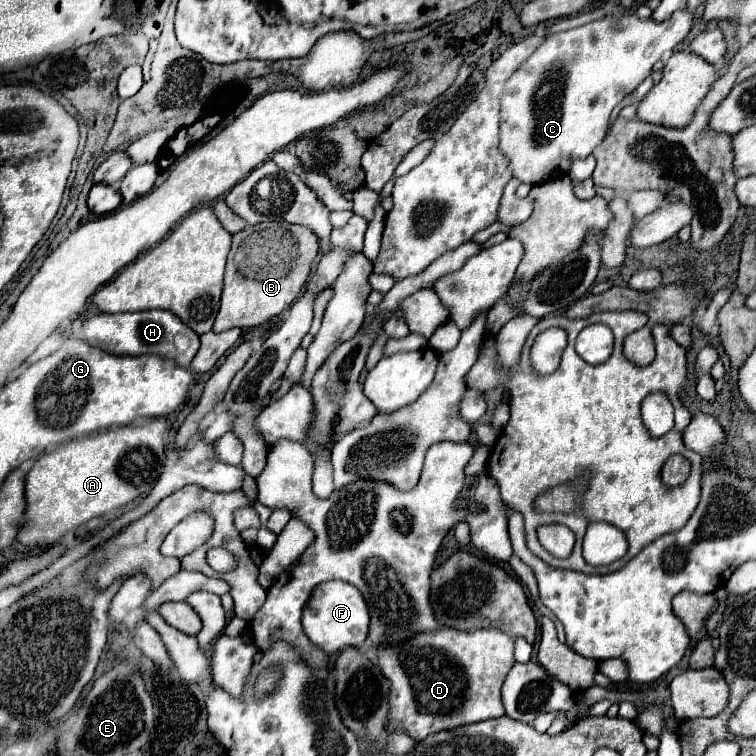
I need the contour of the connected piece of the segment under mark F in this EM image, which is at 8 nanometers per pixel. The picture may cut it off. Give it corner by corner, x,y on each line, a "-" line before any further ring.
339,579
317,585
303,613
303,629
307,637
329,655
339,653
345,647
361,647
369,631
369,609
361,591

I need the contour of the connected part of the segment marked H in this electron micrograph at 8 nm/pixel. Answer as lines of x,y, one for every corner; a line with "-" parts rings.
139,311
139,313
99,313
83,321
79,339
87,341
93,347
103,349
113,355
143,355
157,353
161,357
175,359
181,367
189,367
191,359
199,349
199,335
193,333
177,315
169,311

